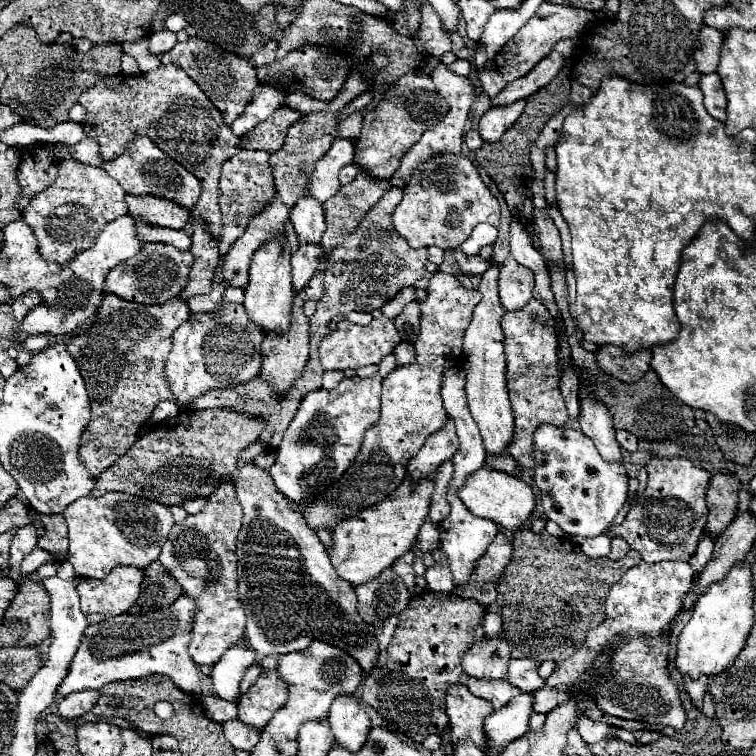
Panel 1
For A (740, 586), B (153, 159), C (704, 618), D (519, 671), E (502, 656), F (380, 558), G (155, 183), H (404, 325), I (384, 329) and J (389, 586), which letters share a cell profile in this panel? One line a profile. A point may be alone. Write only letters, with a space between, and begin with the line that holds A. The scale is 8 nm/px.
A C
B G
D
E
F
H
I
J

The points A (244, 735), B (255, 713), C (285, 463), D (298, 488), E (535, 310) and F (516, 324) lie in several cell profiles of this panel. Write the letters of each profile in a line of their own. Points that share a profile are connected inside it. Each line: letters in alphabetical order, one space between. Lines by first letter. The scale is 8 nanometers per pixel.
A
B
C D
E F

